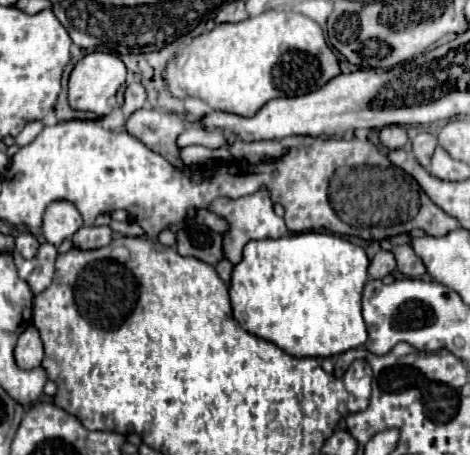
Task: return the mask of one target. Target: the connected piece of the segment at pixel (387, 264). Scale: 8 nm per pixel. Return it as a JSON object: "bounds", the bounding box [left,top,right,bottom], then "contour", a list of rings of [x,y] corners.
{"bounds":[368,250,396,278],"contour":[[[380,250],[368,268],[372,278],[384,278],[386,274],[392,274],[394,270],[396,270],[396,258],[392,252],[386,252],[386,250]]]}

